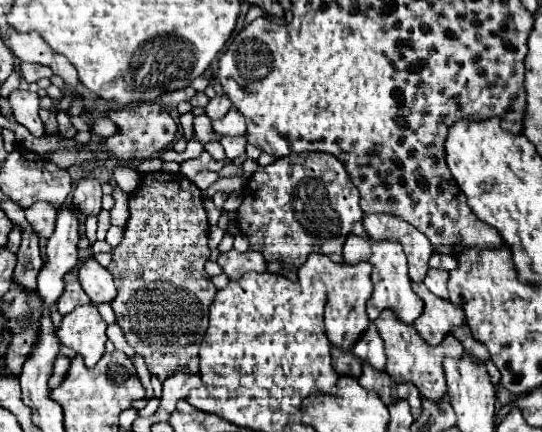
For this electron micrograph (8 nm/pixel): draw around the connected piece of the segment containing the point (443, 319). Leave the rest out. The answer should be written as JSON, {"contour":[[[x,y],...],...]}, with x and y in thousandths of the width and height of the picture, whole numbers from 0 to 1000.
{"contour":[[[758,650],[758,664],[766,678],[773,678],[773,688],[784,701],[780,729],[769,734],[762,752],[773,766],[773,775],[780,775],[780,785],[788,794],[795,794],[795,799],[814,794],[817,775],[825,775],[836,752],[858,748],[858,729],[854,729],[854,715],[847,706],[799,683],[780,655]]]}

